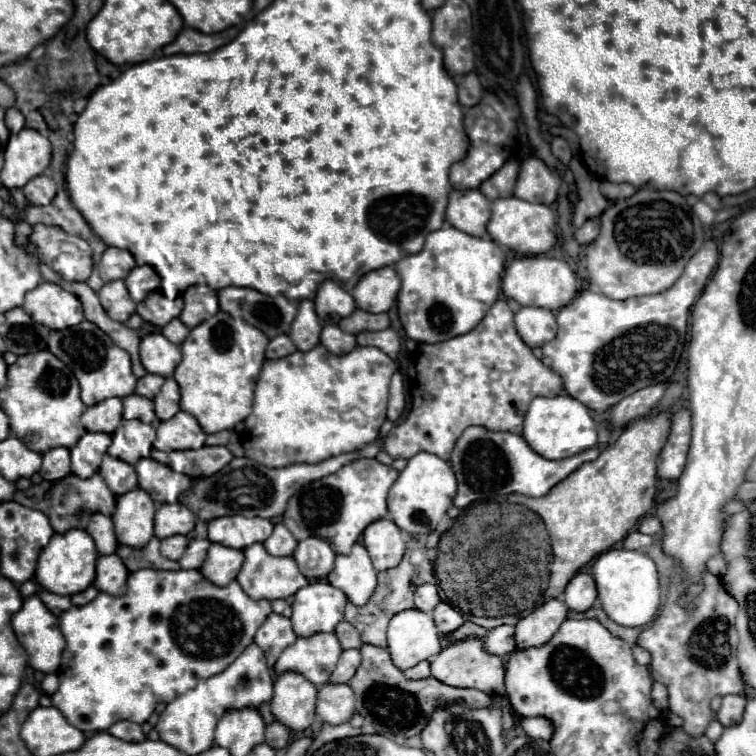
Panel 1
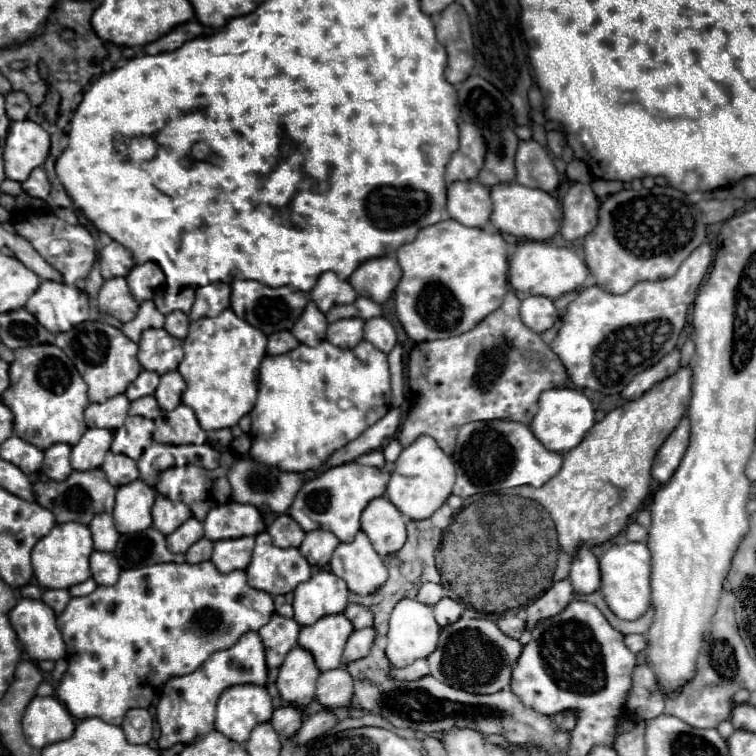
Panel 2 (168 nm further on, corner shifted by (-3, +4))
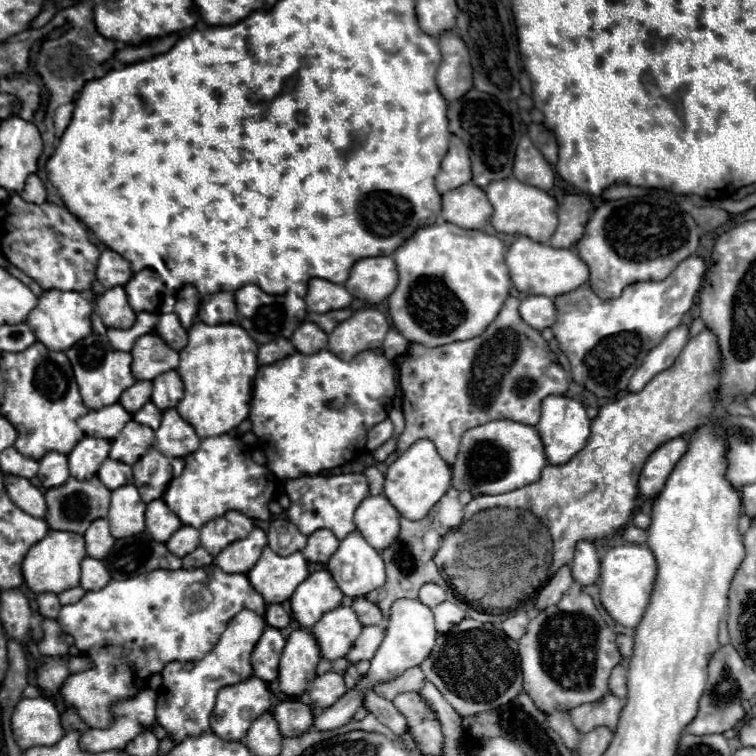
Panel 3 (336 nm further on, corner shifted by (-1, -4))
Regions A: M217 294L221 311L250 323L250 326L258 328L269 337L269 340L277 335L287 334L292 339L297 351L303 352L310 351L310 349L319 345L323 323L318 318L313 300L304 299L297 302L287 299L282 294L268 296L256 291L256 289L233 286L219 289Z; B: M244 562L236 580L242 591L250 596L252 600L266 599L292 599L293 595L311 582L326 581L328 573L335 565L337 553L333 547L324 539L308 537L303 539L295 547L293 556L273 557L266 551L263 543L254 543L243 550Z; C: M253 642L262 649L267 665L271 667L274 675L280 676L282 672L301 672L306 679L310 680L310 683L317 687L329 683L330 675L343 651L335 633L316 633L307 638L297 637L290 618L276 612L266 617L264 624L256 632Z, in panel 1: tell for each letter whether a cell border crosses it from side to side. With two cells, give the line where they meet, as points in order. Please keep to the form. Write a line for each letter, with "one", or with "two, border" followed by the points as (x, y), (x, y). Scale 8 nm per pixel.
A: two, border (299, 302), (295, 317), (289, 331), (286, 333)
B: two, border (293, 556), (297, 568), (311, 581)
C: two, border (298, 637), (279, 655), (272, 668)

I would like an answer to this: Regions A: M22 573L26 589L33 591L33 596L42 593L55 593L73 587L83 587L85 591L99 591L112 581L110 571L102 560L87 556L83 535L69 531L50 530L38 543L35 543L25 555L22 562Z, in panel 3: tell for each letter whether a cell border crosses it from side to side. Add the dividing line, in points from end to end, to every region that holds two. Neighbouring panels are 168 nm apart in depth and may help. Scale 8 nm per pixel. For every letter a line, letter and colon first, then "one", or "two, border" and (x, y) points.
A: two, border (86, 555), (80, 562), (80, 585)

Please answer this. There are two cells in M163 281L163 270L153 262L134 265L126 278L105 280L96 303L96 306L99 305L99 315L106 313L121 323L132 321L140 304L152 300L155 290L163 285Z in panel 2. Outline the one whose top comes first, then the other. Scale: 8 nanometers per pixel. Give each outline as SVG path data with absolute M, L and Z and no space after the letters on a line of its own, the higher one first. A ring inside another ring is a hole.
M148 262L134 265L126 276L127 284L137 303L152 300L155 290L165 281L165 274L157 263Z
M114 277L105 280L98 293L96 306L99 305L99 315L107 314L121 323L132 321L137 315L140 304L133 297L124 277Z

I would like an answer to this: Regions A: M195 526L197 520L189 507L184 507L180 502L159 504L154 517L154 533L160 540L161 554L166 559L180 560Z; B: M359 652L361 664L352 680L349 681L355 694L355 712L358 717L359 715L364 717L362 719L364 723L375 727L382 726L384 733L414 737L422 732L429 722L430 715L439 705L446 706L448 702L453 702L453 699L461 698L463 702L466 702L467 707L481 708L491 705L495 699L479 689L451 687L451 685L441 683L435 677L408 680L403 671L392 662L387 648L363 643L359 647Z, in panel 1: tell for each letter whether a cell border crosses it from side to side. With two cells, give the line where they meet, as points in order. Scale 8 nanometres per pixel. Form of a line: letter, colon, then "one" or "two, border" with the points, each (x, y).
A: two, border (188, 536), (174, 534), (160, 540)
B: one

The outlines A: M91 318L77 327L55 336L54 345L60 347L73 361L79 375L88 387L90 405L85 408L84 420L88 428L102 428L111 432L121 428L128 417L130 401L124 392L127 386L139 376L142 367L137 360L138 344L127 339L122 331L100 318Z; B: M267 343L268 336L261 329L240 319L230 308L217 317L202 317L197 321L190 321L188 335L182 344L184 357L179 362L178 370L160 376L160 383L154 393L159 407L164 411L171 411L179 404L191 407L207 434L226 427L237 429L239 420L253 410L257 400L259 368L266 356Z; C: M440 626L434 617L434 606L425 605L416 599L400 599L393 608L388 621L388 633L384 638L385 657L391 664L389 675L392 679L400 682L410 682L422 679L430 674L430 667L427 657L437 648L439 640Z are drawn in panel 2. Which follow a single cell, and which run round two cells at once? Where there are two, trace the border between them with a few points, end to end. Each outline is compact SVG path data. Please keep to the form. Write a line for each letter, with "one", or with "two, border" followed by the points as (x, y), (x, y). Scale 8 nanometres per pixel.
A: two, border (123, 394), (115, 394), (102, 402), (90, 402)
B: two, border (178, 370), (185, 383), (180, 399), (182, 403)
C: two, border (425, 658), (417, 658), (406, 666), (394, 666), (392, 668)

